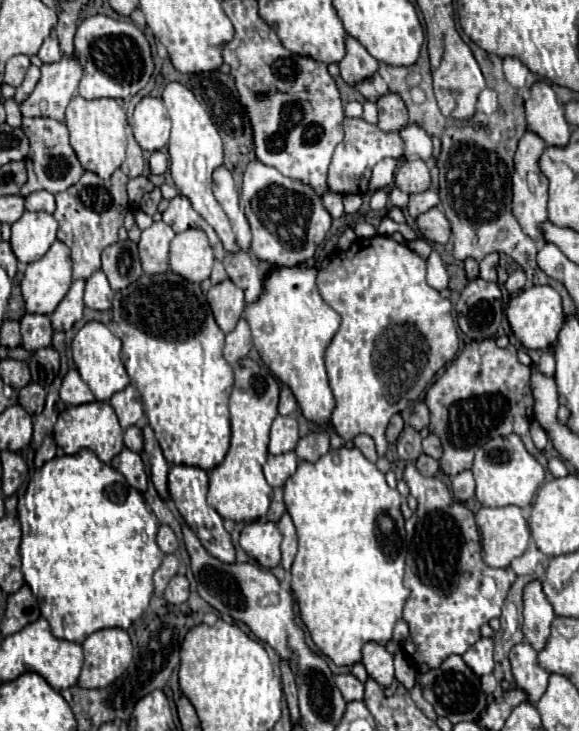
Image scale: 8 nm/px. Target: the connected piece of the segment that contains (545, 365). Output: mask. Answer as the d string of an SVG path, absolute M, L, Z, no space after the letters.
M550 350L542 352L540 362L538 362L538 368L540 368L540 372L544 372L544 374L548 374L548 376L554 374L554 356L552 356Z

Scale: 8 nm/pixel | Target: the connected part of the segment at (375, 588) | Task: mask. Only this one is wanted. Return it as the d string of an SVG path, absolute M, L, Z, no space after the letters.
M342 446L338 450L330 450L326 456L322 456L318 462L300 462L298 470L294 476L290 476L290 480L286 480L284 484L284 504L286 504L286 512L290 514L294 526L296 526L296 534L298 534L298 554L294 558L292 564L292 592L296 596L296 602L300 606L300 616L306 624L306 628L312 634L314 644L328 656L334 660L336 666L350 666L354 662L360 662L360 650L366 642L378 642L378 644L386 644L392 638L392 628L396 624L398 618L402 618L402 608L406 598L410 596L410 590L404 586L404 550L402 550L402 536L404 536L404 516L400 512L400 504L402 504L402 496L398 494L398 490L392 490L386 480L384 474L376 468L374 462L366 460L364 454L358 448L348 448Z

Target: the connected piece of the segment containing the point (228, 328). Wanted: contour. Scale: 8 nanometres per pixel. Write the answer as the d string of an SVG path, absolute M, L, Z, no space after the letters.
M224 280L208 290L208 304L224 334L232 332L244 312L244 292L232 282Z

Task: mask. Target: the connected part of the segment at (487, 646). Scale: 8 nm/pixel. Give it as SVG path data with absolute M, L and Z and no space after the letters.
M480 638L474 646L470 646L466 650L466 654L462 656L464 662L478 674L492 674L494 672L494 640L492 638Z

